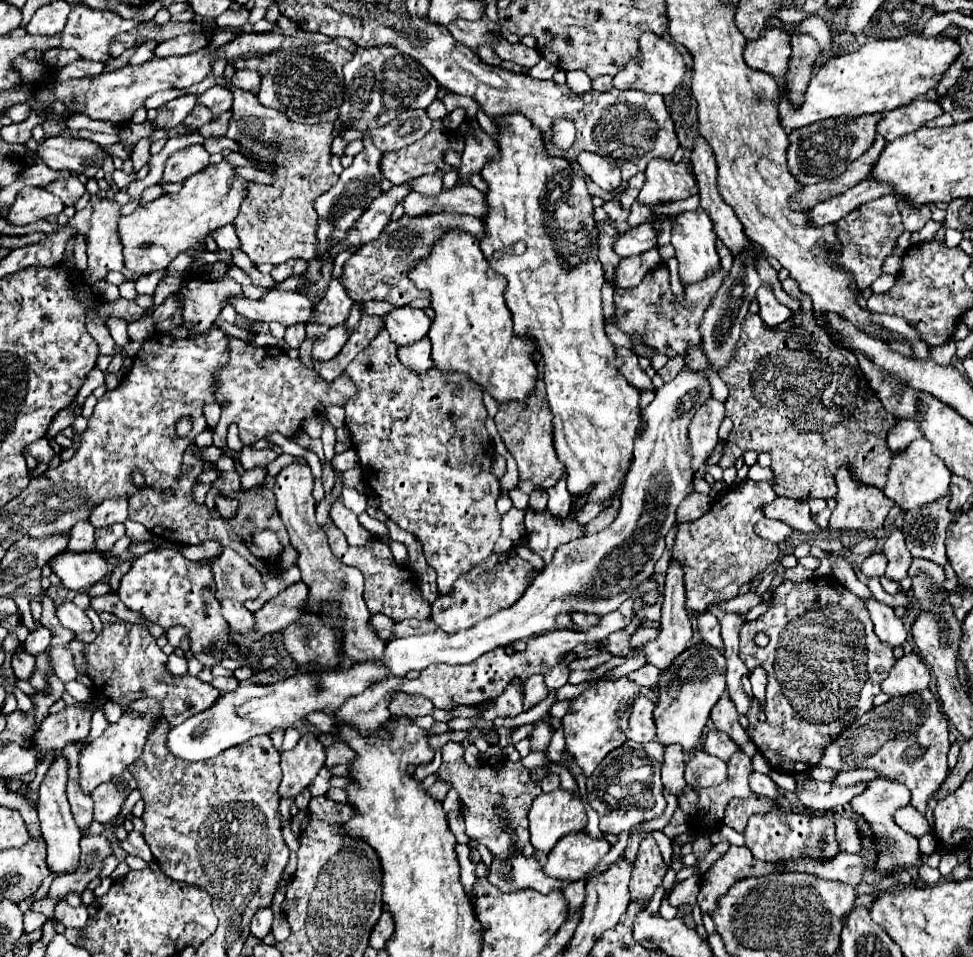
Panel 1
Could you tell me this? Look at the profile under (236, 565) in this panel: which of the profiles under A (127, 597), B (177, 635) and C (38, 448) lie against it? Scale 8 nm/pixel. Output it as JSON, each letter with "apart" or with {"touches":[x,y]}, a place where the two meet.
{"A":{"touches":[212,578]},"B":"apart","C":"apart"}

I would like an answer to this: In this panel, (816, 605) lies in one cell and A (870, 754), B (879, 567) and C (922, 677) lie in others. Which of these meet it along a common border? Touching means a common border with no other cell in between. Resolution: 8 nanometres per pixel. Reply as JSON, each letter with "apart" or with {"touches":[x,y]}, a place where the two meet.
{"A":{"touches":[842,732]},"B":"apart","C":{"touches":[887,675]}}

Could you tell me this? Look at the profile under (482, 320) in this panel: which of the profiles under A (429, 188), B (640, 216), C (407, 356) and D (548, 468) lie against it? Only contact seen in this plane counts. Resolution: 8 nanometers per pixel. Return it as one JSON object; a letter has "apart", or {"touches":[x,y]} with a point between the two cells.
{"A":"apart","B":"apart","C":{"touches":[431,349]},"D":{"touches":[517,400]}}

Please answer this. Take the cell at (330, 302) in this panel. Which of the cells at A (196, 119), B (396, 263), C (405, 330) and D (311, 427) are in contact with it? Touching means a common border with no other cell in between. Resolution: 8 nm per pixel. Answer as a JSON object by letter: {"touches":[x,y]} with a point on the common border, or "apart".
{"A":"apart","B":{"touches":[346,292]},"C":"apart","D":"apart"}

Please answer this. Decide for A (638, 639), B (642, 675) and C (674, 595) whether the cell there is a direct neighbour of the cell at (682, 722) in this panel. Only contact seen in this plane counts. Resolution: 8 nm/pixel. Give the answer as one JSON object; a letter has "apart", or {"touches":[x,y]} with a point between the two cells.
{"A":"apart","B":{"touches":[657,682]},"C":{"touches":[674,659]}}

